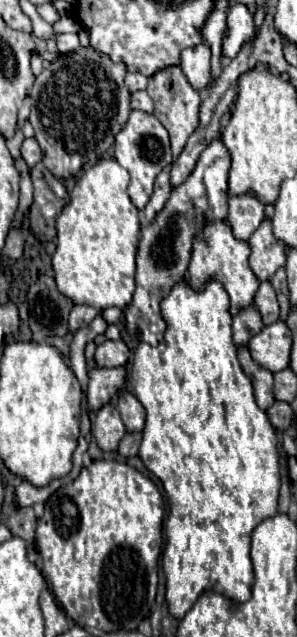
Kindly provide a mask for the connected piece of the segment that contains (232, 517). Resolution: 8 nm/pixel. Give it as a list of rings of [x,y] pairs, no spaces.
[[[184,278],[182,282],[174,284],[160,308],[166,322],[164,344],[156,348],[146,342],[138,344],[130,368],[130,386],[146,408],[140,458],[144,466],[162,482],[170,502],[166,522],[168,542],[162,554],[162,568],[166,574],[166,600],[170,614],[180,620],[192,608],[198,596],[210,588],[232,598],[234,602],[244,602],[250,598],[250,586],[254,582],[250,532],[264,518],[278,512],[280,464],[276,430],[272,428],[268,414],[258,408],[252,380],[244,374],[236,356],[230,298],[224,286],[216,280],[208,280],[202,290],[194,290],[188,278]]]

